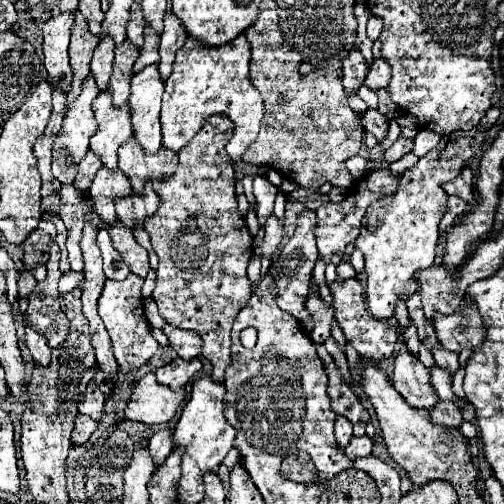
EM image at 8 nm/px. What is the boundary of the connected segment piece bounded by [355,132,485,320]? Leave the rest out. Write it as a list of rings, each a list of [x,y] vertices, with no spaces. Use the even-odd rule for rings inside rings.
[[[457,132],[457,136],[451,138],[443,136],[437,148],[419,158],[419,162],[401,176],[393,196],[381,198],[367,208],[355,248],[359,248],[365,256],[365,294],[369,312],[375,318],[393,318],[397,302],[407,300],[403,296],[415,294],[415,274],[429,268],[435,260],[439,222],[447,202],[447,194],[441,184],[453,180],[461,172],[473,152],[483,144],[483,138],[483,132]]]

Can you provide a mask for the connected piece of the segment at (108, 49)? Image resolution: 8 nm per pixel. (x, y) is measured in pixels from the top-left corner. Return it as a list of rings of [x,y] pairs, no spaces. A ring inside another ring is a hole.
[[[103,36],[101,42],[97,44],[95,52],[93,52],[93,60],[91,60],[91,72],[97,80],[99,90],[105,90],[109,84],[109,76],[113,72],[113,50],[115,50],[115,42],[111,36]]]

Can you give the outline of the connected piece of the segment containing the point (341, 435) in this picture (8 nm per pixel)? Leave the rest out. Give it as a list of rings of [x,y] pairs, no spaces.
[[[337,416],[337,420],[335,420],[335,440],[337,440],[337,448],[343,450],[349,444],[351,436],[353,436],[353,424],[349,420],[345,420],[343,416]]]

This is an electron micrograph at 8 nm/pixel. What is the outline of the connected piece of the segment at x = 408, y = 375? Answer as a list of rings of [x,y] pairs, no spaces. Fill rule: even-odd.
[[[403,342],[393,364],[393,386],[409,406],[433,408],[439,402],[429,370],[407,350]]]

